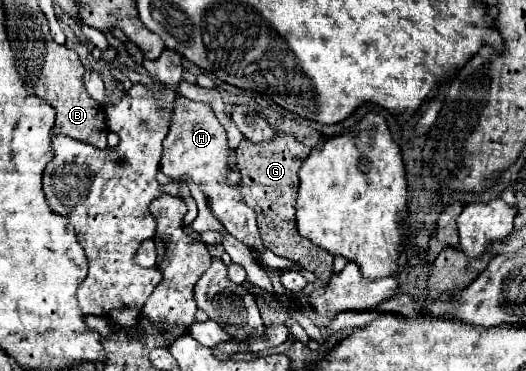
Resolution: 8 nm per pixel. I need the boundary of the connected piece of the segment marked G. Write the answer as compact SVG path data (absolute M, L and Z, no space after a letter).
M276 132L276 136L268 142L254 144L250 140L242 140L236 158L238 158L238 170L242 174L242 196L246 198L246 204L250 204L258 214L258 224L262 230L262 240L268 250L272 250L276 256L294 260L302 264L308 272L316 274L318 280L328 280L332 274L332 260L334 256L300 236L296 230L294 220L294 204L296 204L296 192L298 192L298 168L310 148L302 142L298 142L294 136L286 132Z

